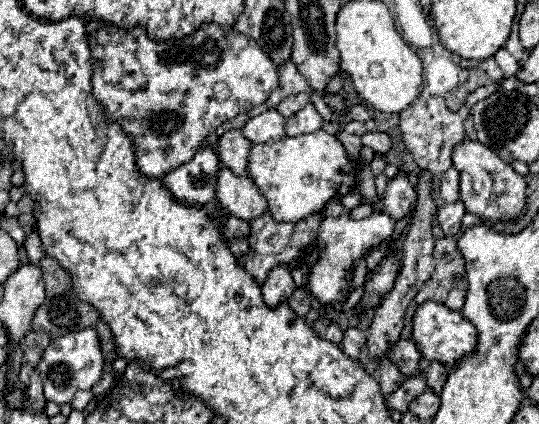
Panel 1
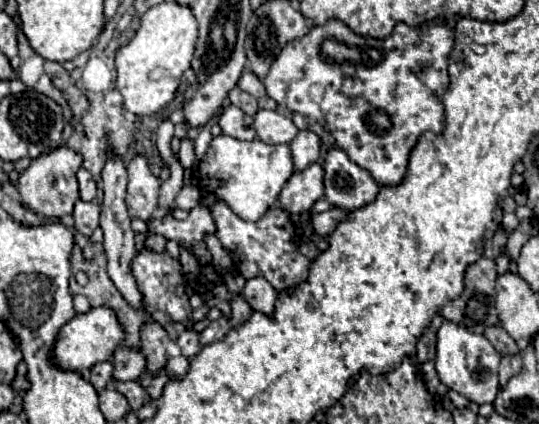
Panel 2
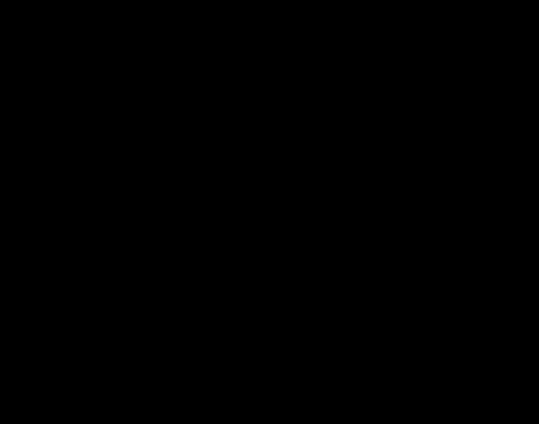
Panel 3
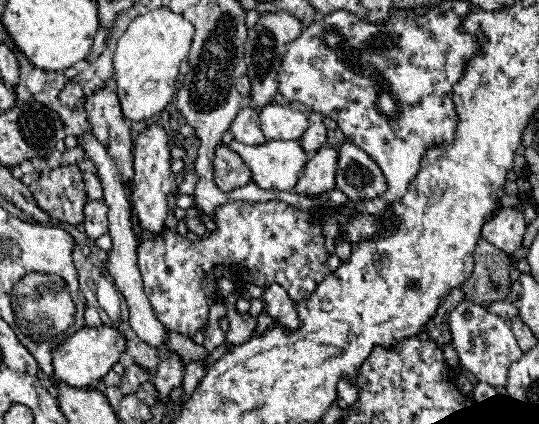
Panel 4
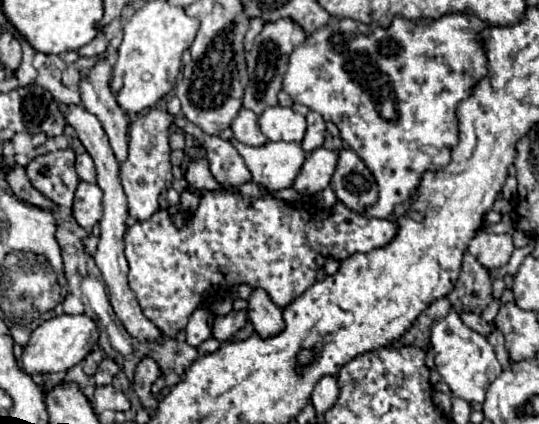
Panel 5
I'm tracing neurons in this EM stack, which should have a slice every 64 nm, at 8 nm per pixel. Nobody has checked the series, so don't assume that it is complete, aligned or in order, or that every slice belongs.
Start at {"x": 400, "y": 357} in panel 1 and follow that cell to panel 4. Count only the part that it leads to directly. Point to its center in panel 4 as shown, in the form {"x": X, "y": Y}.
{"x": 135, "y": 376}

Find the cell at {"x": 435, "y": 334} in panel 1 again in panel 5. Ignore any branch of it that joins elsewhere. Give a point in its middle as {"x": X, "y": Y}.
{"x": 60, "y": 344}

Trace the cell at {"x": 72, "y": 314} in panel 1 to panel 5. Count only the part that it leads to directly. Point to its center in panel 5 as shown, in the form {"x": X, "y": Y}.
{"x": 473, "y": 292}

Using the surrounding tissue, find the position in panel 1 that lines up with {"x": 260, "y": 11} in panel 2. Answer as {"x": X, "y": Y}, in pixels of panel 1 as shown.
{"x": 278, "y": 11}

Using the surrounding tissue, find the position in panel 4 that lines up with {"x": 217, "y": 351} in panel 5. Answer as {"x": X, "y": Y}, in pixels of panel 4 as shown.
{"x": 238, "y": 355}

